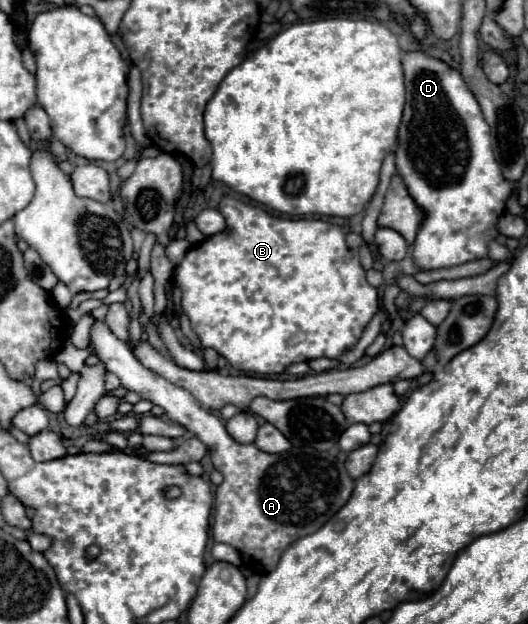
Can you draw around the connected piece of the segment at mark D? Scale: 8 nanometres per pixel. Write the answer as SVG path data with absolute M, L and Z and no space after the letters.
M406 51L402 55L402 67L406 77L406 107L394 155L398 175L402 175L410 195L414 195L414 201L426 211L426 223L422 223L414 241L414 261L420 269L430 271L482 259L488 255L488 241L498 235L496 221L510 197L510 183L502 179L502 171L498 171L498 163L490 147L490 127L460 71L452 69L442 59L426 55L424 51Z

